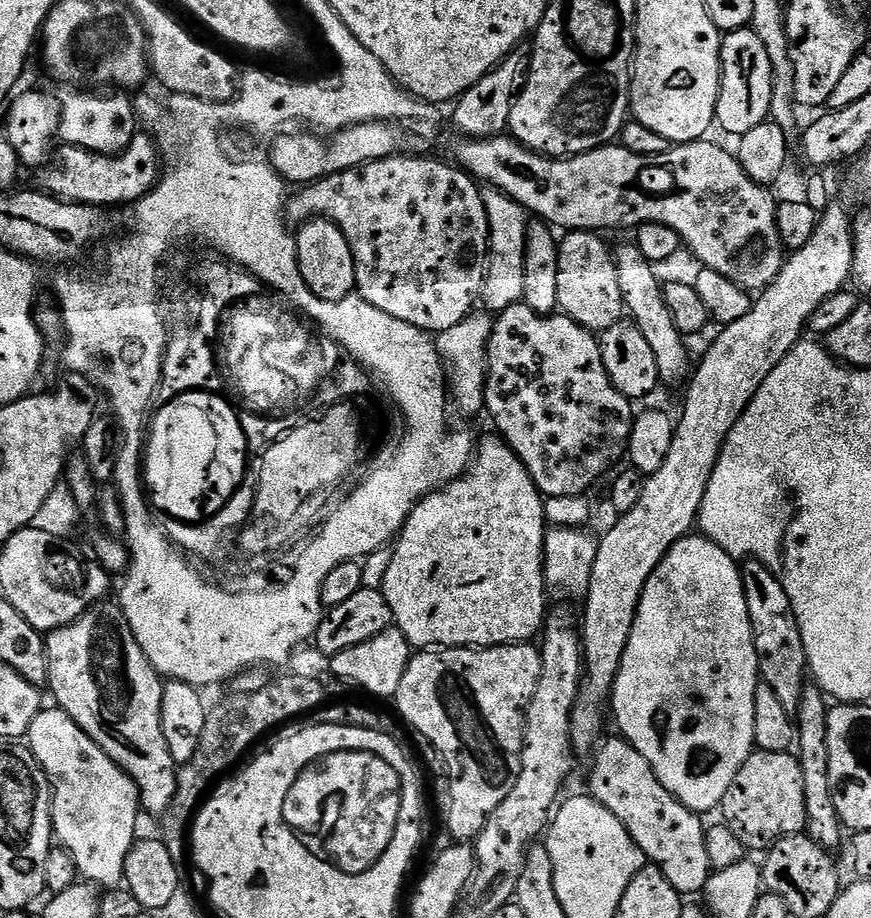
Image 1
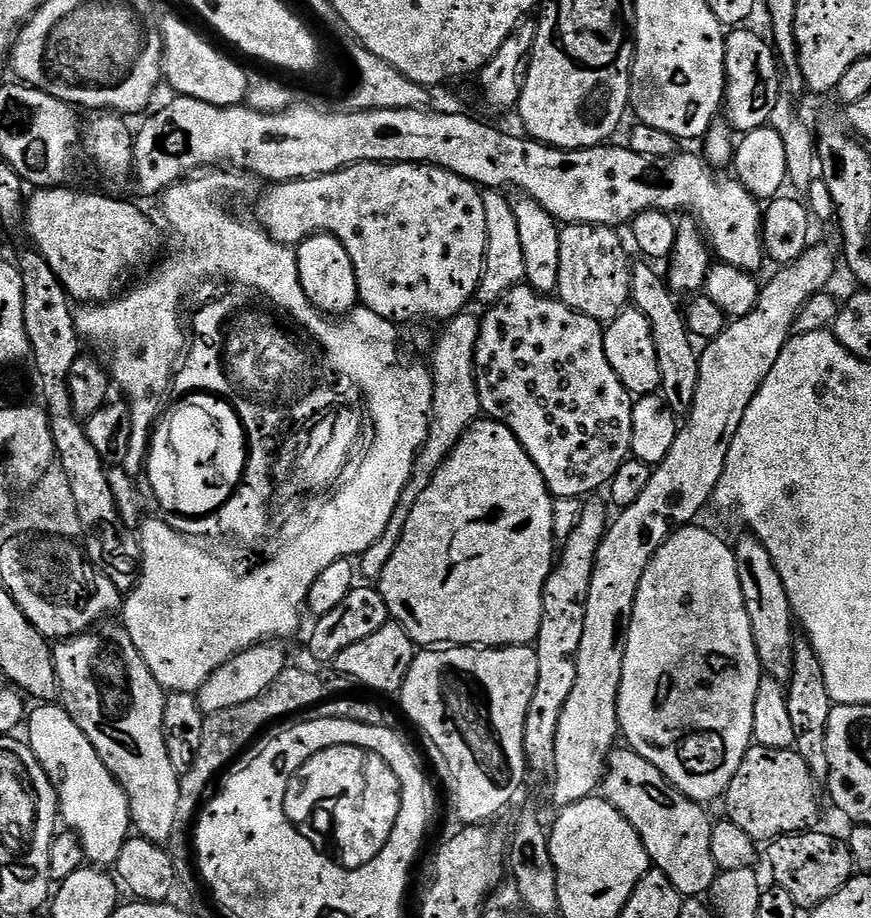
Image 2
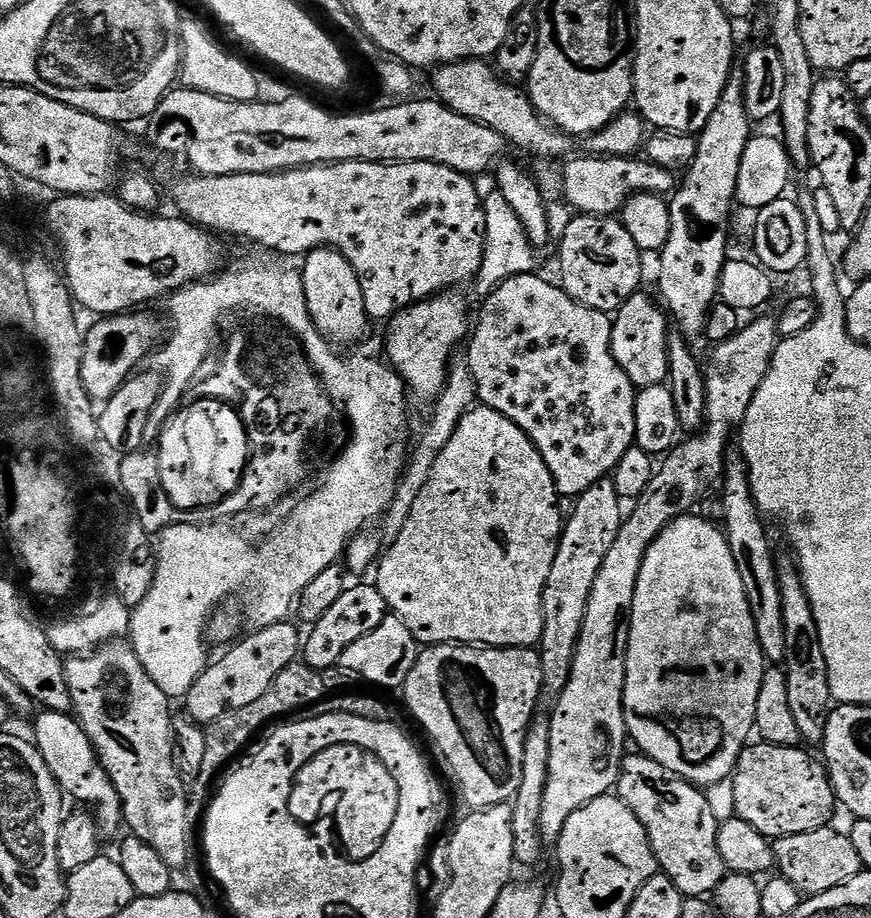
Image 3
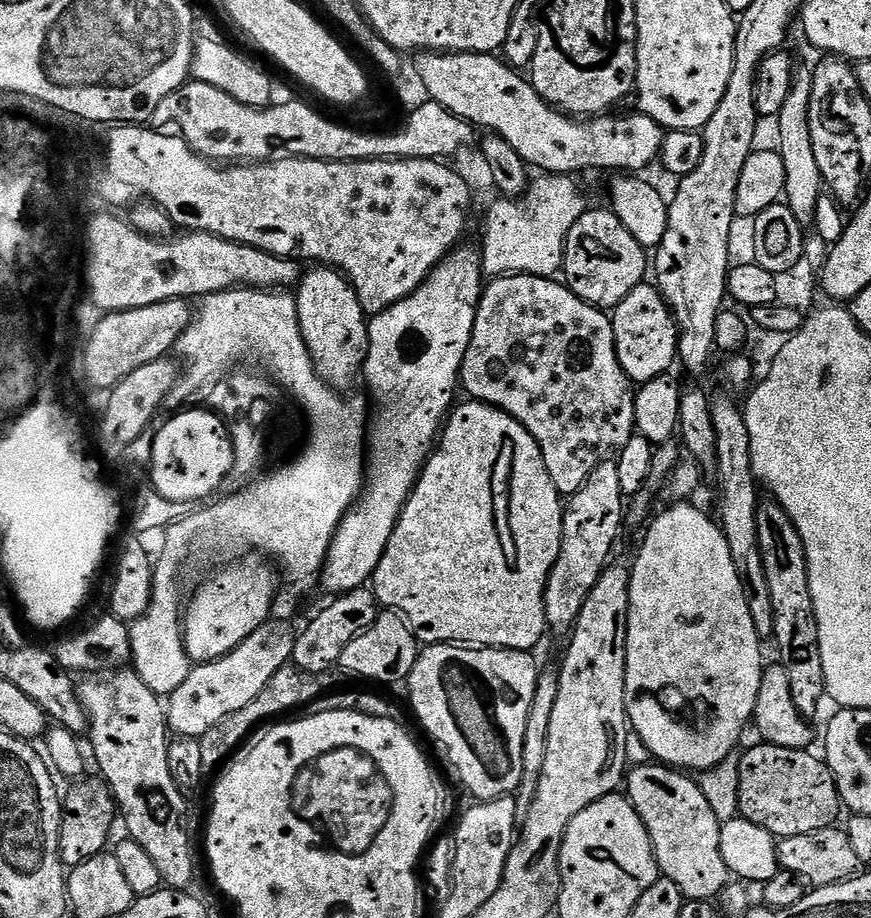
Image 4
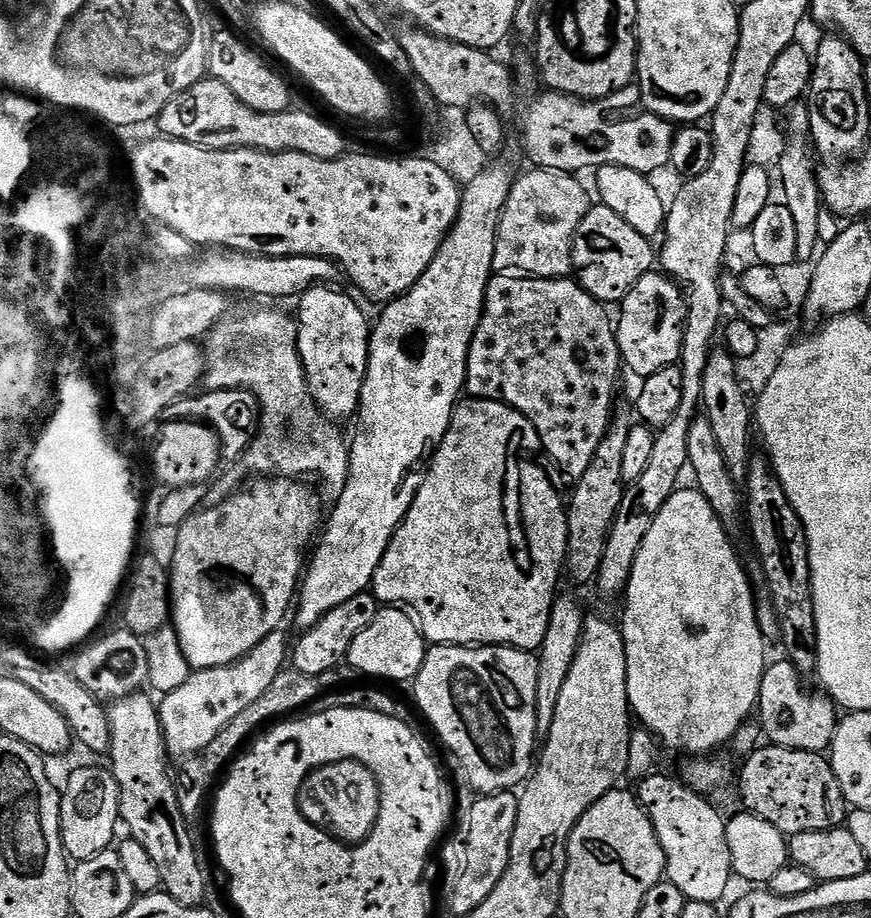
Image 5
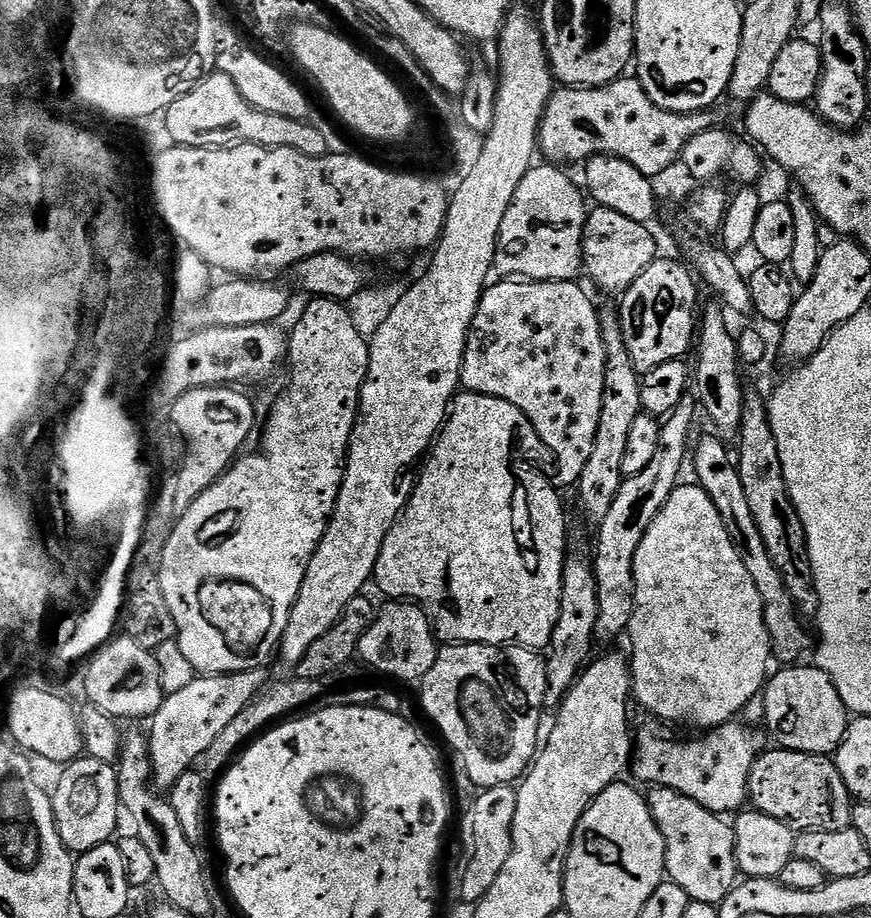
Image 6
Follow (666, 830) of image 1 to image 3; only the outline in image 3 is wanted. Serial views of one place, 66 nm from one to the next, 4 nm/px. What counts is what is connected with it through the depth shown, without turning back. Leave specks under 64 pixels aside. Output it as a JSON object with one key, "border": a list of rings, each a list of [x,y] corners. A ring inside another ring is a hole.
{"border":[[[643,754],[625,755],[620,764],[620,777],[614,792],[630,810],[634,810],[634,818],[642,822],[646,834],[650,838],[652,853],[656,856],[659,871],[678,886],[678,890],[685,898],[704,898],[715,893],[718,885],[724,881],[726,869],[722,862],[722,854],[718,854],[718,830],[720,824],[716,820],[716,812],[707,800],[705,793],[697,785],[683,780],[678,774],[666,770],[658,762]]]}

